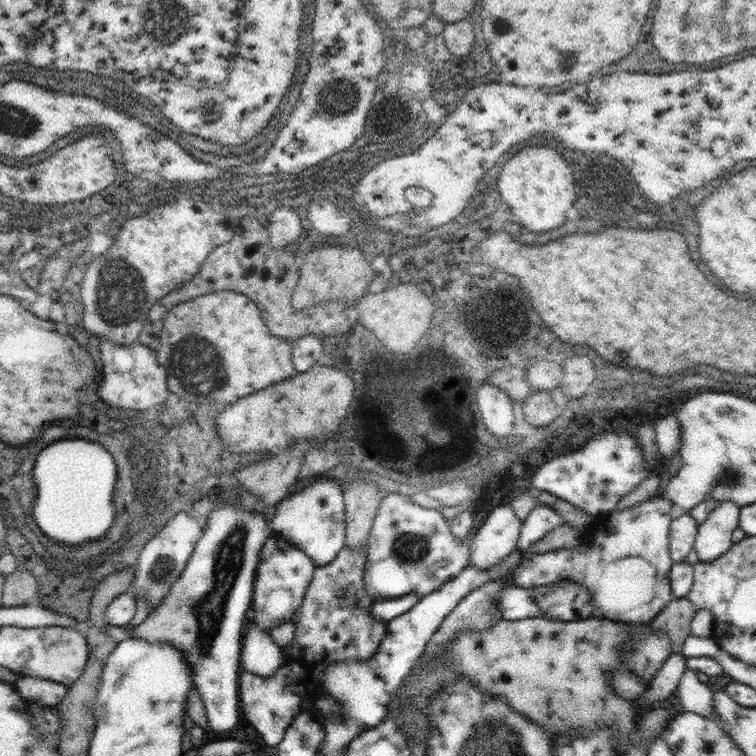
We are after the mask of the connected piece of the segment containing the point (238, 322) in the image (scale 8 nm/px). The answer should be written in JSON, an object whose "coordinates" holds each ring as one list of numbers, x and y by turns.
{"coordinates":[[213,292,167,312,157,362,167,372,169,394,203,406,203,410,209,406,215,420,237,398,291,380,297,374,291,350,291,342,283,342,267,330,259,308,245,294]]}

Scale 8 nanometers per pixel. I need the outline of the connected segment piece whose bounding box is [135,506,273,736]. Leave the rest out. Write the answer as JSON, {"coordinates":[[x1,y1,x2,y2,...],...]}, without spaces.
{"coordinates":[[219,506,213,510,213,514,207,520,207,526,203,528,203,534,195,546,195,552,191,554,185,572,179,576,179,582,171,586,167,600,151,614,147,616,135,630,135,638,145,640,171,640,175,642,187,656,187,660,193,664,193,684,199,692,205,714,209,720,209,730,219,734,227,734,233,726,237,726,241,702,239,702,239,676,241,676,241,646,243,646,243,634,245,626,251,614,251,600,253,600,253,586,255,586,255,572,259,564,259,554,265,544,265,540,273,536,263,520,261,514,251,516,245,508,239,506]]}

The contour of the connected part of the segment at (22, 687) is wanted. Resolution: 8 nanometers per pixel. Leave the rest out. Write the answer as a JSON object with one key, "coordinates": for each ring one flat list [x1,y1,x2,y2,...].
{"coordinates":[[21,676,17,680,17,684,13,684,17,688,17,692,23,696,23,700,27,704,33,704,33,706,55,706,61,702,61,694,63,694,63,688,61,684,57,682,51,682,51,680,41,680,41,678,25,678]]}

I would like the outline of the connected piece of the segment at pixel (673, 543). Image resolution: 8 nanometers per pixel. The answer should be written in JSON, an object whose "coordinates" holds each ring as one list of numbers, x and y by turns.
{"coordinates":[[687,512,675,516,669,532,669,556,673,564,685,560,685,556,695,544,695,538,697,538,697,526,691,520,691,516]]}

